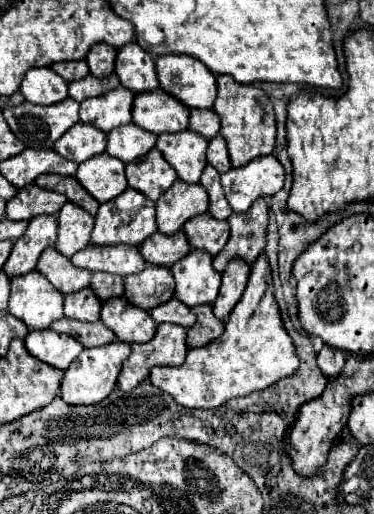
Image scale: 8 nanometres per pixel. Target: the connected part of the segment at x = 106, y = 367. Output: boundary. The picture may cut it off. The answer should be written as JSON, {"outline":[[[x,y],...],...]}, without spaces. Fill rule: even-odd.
{"outline":[[[113,341],[111,345],[103,345],[103,347],[83,349],[81,355],[65,371],[65,377],[61,383],[63,401],[73,403],[73,405],[91,405],[91,403],[103,401],[113,391],[121,365],[129,357],[129,353],[131,353],[131,345],[121,343],[121,341]]]}

